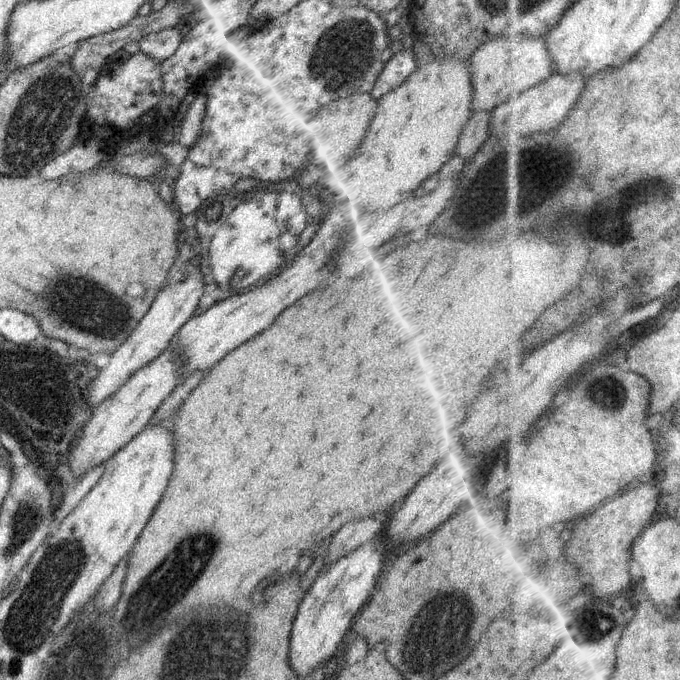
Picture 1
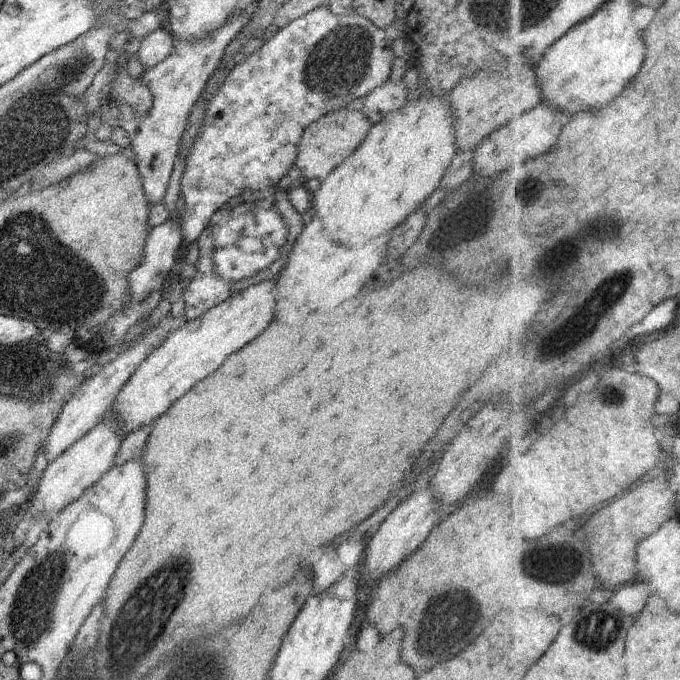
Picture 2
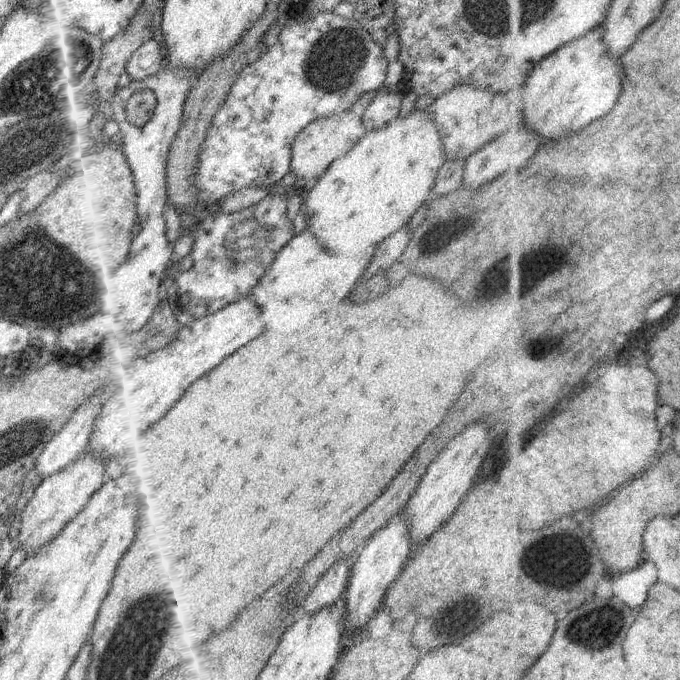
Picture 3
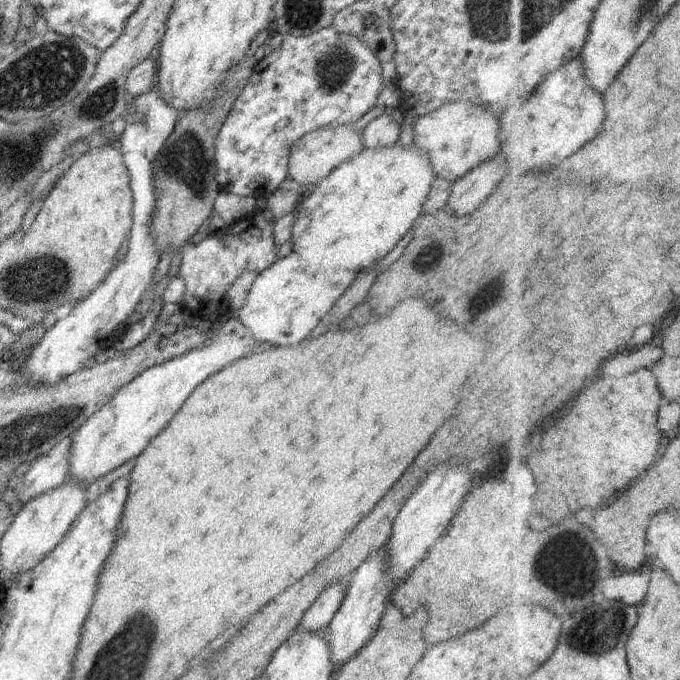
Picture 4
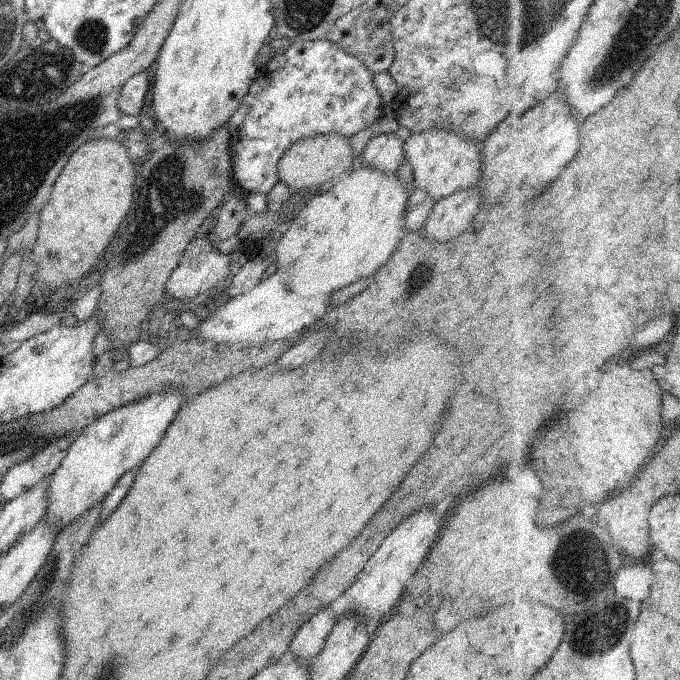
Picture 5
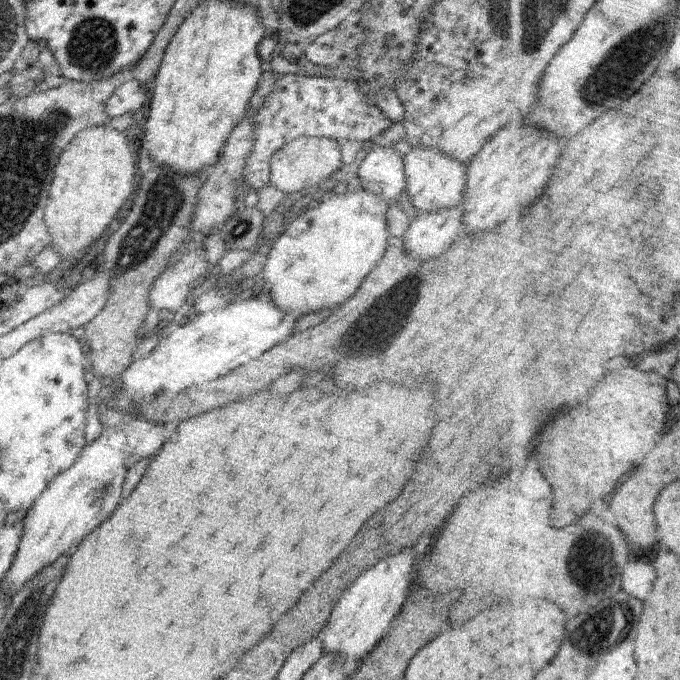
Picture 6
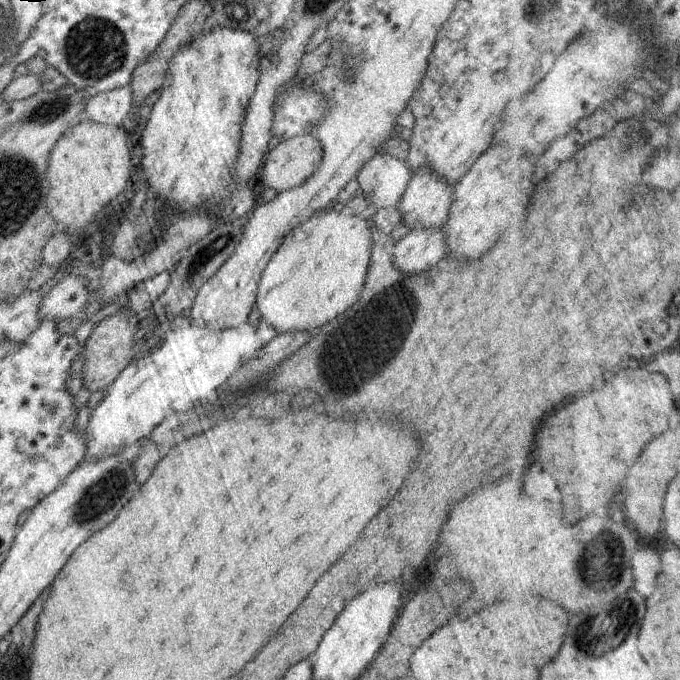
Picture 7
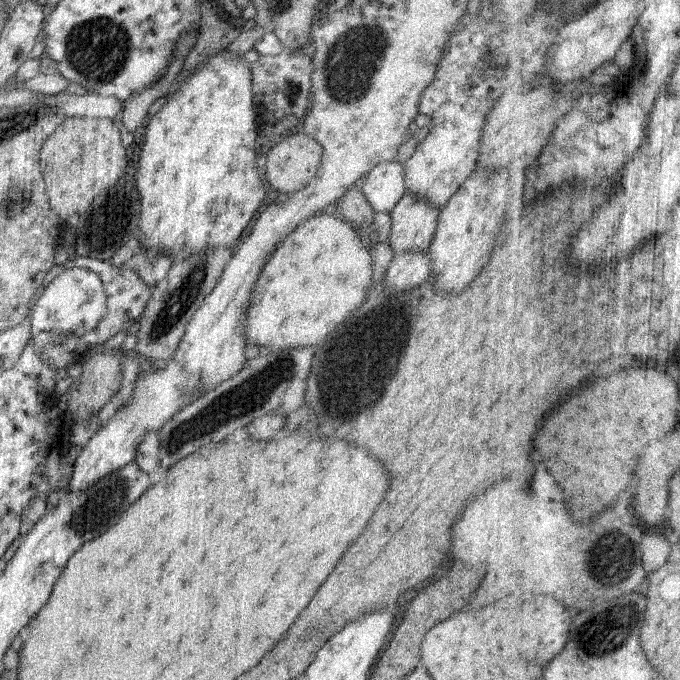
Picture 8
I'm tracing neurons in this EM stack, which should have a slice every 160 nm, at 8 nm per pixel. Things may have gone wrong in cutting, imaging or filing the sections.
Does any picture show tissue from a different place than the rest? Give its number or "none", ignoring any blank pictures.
none

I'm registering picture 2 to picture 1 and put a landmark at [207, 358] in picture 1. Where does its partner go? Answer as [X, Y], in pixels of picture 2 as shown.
[205, 354]

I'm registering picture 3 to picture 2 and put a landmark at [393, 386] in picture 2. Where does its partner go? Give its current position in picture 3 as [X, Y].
[392, 382]

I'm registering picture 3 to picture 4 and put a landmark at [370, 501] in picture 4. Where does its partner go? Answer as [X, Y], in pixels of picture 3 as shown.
[369, 497]

